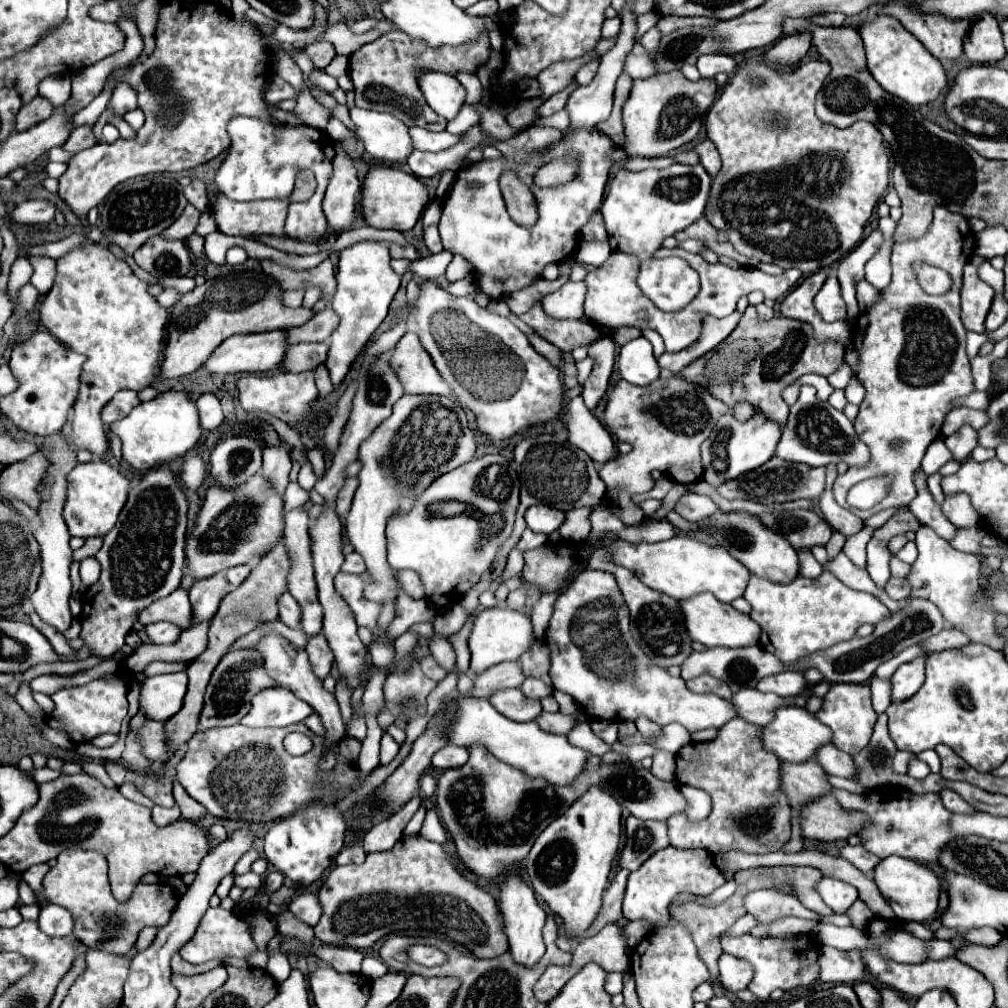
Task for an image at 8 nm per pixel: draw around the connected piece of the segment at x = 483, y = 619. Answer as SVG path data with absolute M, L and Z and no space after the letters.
M488 608L482 610L476 618L472 636L468 640L470 644L470 652L472 652L472 660L470 660L470 670L480 674L486 668L506 662L506 660L520 660L520 656L532 648L534 644L534 630L532 630L532 622L530 616L518 610L510 610L510 608Z

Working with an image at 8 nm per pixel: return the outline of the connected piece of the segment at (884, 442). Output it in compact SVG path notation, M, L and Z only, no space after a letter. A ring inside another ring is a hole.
M944 206L934 208L934 220L928 228L928 232L916 240L906 240L900 244L894 244L892 250L892 282L880 292L880 302L876 302L870 310L860 314L860 318L854 324L854 346L860 356L860 366L856 372L856 378L866 388L866 396L860 404L860 412L854 420L854 430L858 438L868 446L870 460L862 468L850 468L844 476L838 476L834 482L834 498L836 502L854 512L858 518L866 520L880 510L886 508L898 508L908 506L912 498L916 496L916 488L912 484L912 476L916 468L920 468L922 456L926 448L940 436L942 422L946 414L950 412L952 400L966 396L974 392L972 376L970 376L970 362L966 356L966 328L960 320L960 288L962 288L963 268L974 255L975 235L970 230L968 220L958 213L951 212ZM914 264L930 264L936 268L946 270L954 284L948 294L942 296L930 296L924 294L922 286L918 284ZM874 476L892 476L892 488L888 498L882 500L882 504L874 506L872 510L856 510L848 506L846 494L848 490L864 478Z

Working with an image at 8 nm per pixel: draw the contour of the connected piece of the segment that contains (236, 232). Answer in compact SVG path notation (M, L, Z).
M216 196L214 216L218 230L230 236L254 236L254 234L274 234L284 236L289 199L232 202L224 196Z

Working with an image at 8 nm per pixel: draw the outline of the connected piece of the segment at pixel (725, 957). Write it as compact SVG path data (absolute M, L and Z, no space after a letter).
M722 954L718 958L718 966L720 966L720 980L722 980L724 988L730 992L746 990L754 976L752 966L732 954Z

